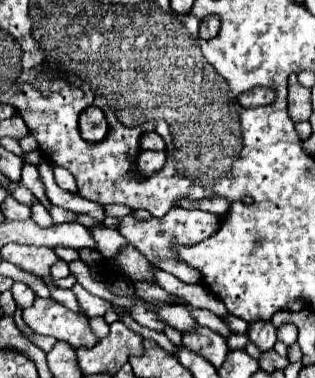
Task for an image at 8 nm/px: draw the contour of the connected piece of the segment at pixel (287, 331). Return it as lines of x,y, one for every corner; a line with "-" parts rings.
285,323
277,329
277,337
285,343
285,345
291,345
297,341
297,327
293,323

